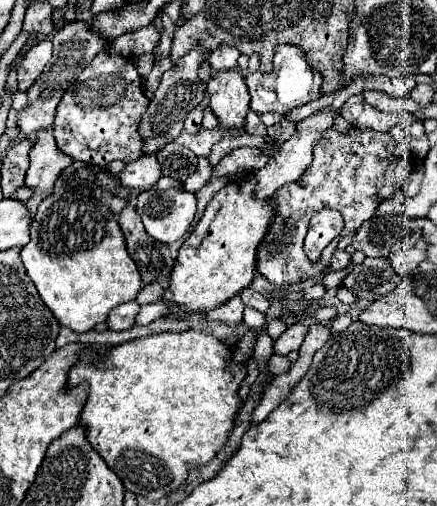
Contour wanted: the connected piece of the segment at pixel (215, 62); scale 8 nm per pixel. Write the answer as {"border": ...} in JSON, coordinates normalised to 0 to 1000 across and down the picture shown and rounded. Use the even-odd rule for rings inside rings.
{"border":[[[501,91],[497,99],[483,103],[478,111],[478,130],[483,130],[483,146],[497,146],[501,138],[542,138],[542,115],[551,103],[542,103],[529,91]]]}

